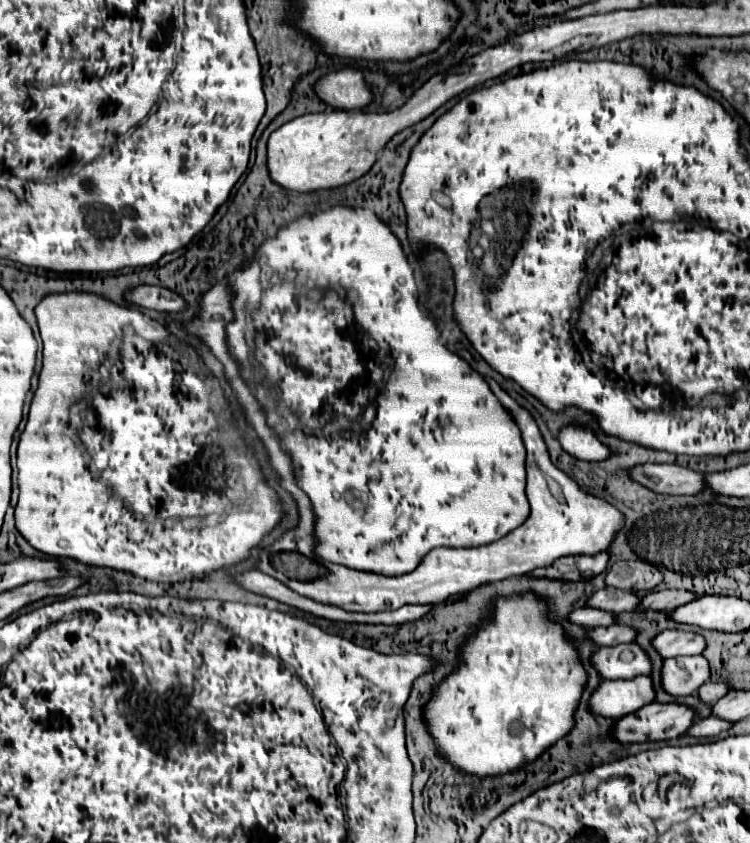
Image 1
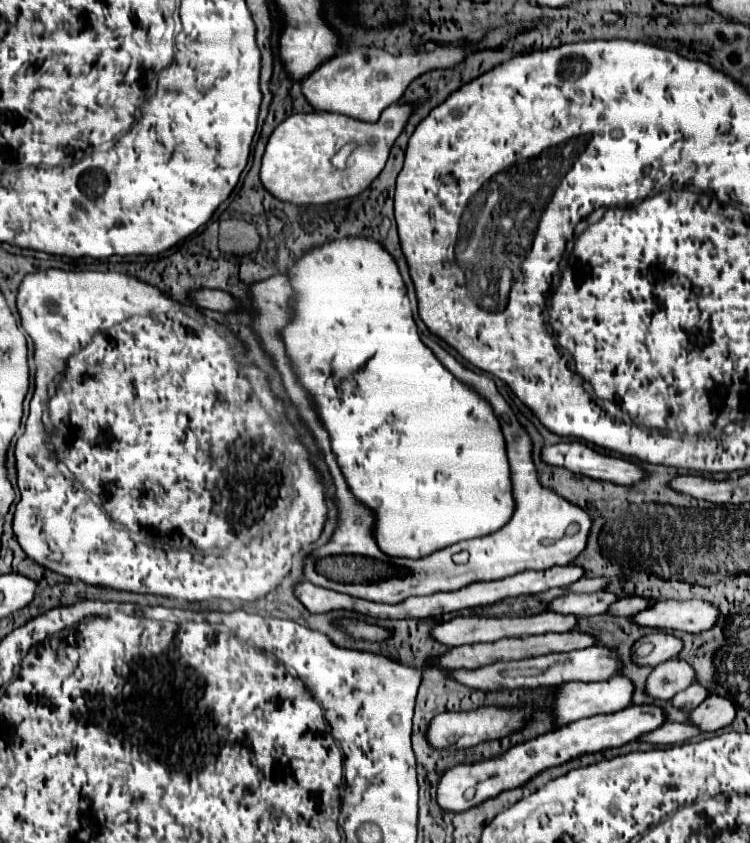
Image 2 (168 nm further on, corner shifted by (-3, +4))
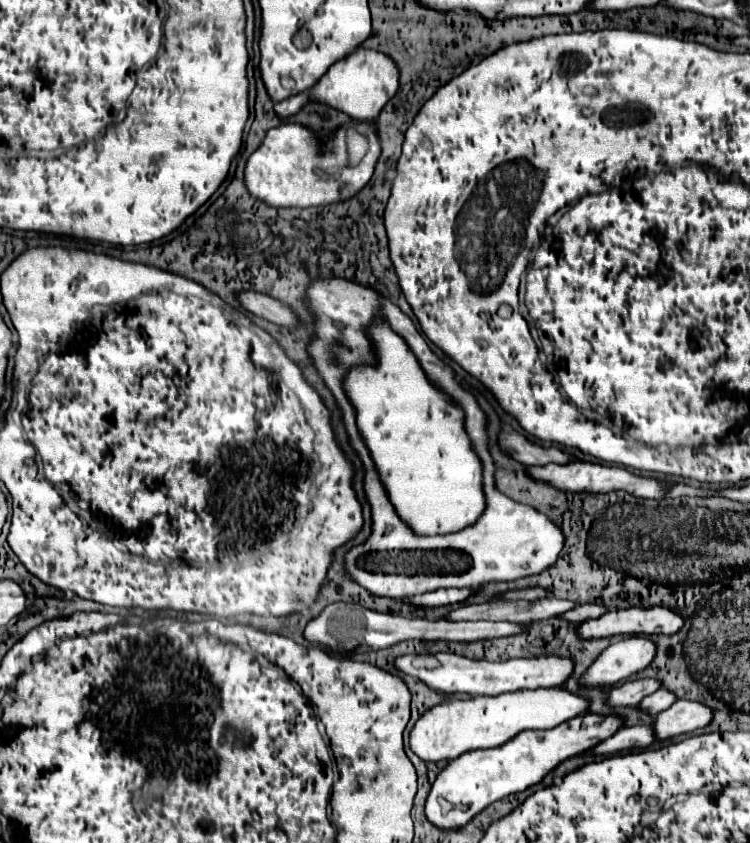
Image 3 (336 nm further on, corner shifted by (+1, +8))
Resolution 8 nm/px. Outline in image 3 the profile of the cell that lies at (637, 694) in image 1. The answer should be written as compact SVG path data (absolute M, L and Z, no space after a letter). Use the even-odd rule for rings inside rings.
M562 688L518 690L500 696L474 696L470 700L450 700L424 712L410 732L410 750L426 762L454 760L464 752L480 748L500 748L524 730L550 730L560 722L584 714L588 700Z

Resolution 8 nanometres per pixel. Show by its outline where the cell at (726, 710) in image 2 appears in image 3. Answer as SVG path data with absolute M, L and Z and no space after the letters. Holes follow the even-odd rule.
M676 700L668 710L660 712L650 724L656 740L668 740L678 734L694 732L710 724L712 710L700 702Z

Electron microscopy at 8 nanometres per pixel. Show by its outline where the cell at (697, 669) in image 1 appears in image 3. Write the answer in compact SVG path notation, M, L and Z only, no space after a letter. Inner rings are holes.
M644 678L644 680L632 680L632 682L624 682L622 686L616 686L608 692L606 704L612 708L618 706L636 706L642 698L646 698L648 694L656 692L660 688L660 682L654 678Z

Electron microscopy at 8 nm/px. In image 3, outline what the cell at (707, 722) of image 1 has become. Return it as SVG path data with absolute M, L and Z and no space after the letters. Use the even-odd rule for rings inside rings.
M650 726L620 728L614 736L596 744L596 748L590 748L588 752L584 752L584 756L610 756L622 750L644 750L644 748L650 748L652 744L656 744L656 738Z

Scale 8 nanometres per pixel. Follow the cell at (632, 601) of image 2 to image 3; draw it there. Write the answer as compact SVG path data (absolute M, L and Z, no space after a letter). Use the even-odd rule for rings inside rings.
M584 604L584 606L576 606L572 612L560 614L560 618L566 620L568 624L580 624L580 622L592 620L592 618L596 618L596 616L602 616L604 612L606 612L604 606L598 606L598 604Z

